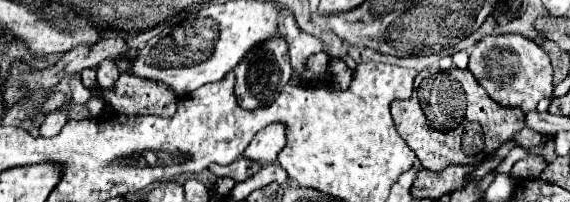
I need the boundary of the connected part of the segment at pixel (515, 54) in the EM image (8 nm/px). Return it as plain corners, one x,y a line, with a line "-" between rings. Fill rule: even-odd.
485,35
475,43
469,55
469,71
495,103
519,107
523,113
533,111
541,99
551,97
553,93
553,69
545,51
501,51
499,55
499,39
493,43
493,35

